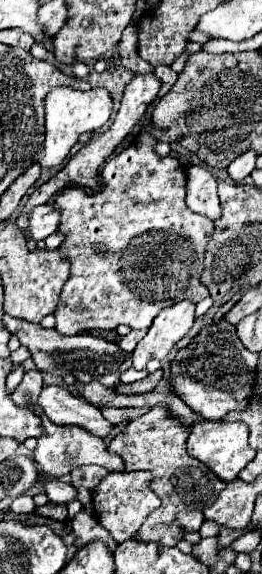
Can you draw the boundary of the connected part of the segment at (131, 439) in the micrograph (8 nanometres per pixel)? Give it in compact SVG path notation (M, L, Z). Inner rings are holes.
M154 406L148 414L130 420L128 426L110 440L108 450L120 454L126 462L126 470L150 470L156 478L152 480L152 490L162 500L162 506L154 510L138 530L140 542L158 542L162 546L176 546L184 540L186 532L198 532L204 522L204 508L216 502L216 496L226 488L226 482L220 480L212 470L208 470L200 460L188 454L186 438L190 428L176 424L168 416L168 408Z

